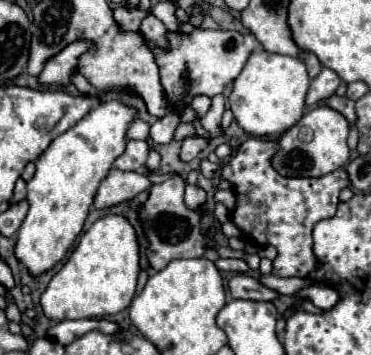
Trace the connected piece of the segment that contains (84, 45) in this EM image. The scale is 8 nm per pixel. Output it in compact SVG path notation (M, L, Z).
M75 40L69 46L65 46L59 54L51 56L41 74L37 76L43 86L67 86L71 84L71 74L77 70L77 60L81 54L89 52L93 48L91 40Z

